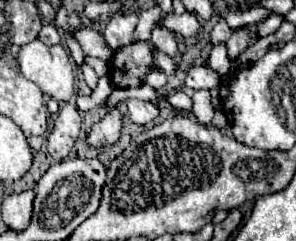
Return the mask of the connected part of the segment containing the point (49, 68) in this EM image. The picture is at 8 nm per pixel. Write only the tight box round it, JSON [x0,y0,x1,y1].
[18,40,74,102]

